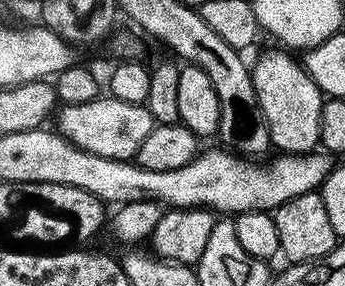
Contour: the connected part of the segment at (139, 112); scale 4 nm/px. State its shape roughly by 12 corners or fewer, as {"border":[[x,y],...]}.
{"border":[[101,97],[63,106],[78,148],[135,160],[158,125],[146,105]]}

